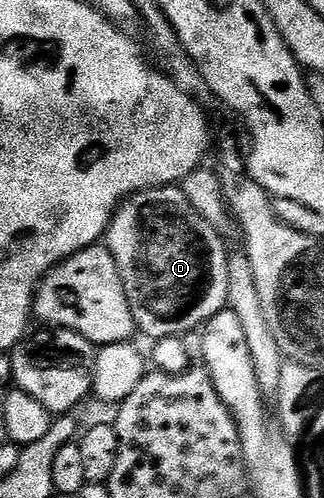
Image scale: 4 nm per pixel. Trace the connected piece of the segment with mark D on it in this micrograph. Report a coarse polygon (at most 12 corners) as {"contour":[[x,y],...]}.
{"contour":[[177,184],[139,190],[107,245],[149,340],[228,307],[230,251]]}

